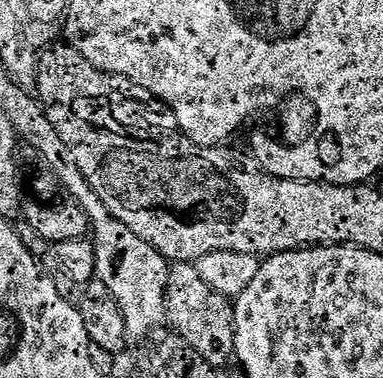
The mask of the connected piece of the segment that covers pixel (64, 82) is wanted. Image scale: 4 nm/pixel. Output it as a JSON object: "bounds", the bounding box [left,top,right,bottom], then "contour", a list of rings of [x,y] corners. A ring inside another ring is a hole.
{"bounds":[37,44,354,264],"contour":[[[56,44],[47,47],[39,56],[39,69],[37,71],[37,97],[43,103],[43,110],[49,116],[49,124],[57,128],[57,136],[69,144],[69,152],[73,152],[73,160],[77,168],[85,176],[85,180],[97,192],[97,196],[105,204],[105,208],[121,224],[125,224],[145,244],[149,244],[167,259],[168,263],[190,262],[192,264],[199,261],[201,256],[209,256],[209,252],[245,252],[256,256],[270,256],[289,252],[290,250],[302,250],[304,246],[354,246],[354,233],[343,234],[343,194],[342,186],[328,186],[325,182],[298,182],[288,178],[278,178],[268,174],[266,170],[259,167],[259,163],[254,158],[243,152],[236,152],[226,148],[216,148],[214,146],[198,146],[193,144],[179,131],[177,116],[173,116],[164,102],[159,101],[145,88],[141,88],[136,82],[130,82],[119,74],[106,74],[104,70],[99,70],[81,52],[66,44]]]}

